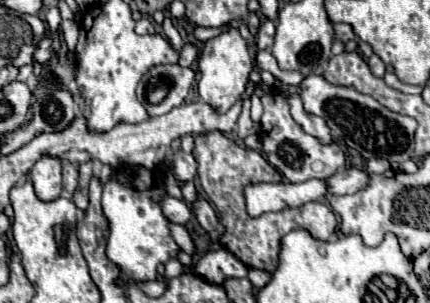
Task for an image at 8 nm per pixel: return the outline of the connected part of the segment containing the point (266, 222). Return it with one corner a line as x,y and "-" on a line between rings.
213,131
209,135
195,137
193,157
197,161
197,173
199,173
201,187
207,193
209,201
213,203
219,215
219,223
225,227
225,233
219,237
219,243
247,267
273,273
277,269
277,259
279,259
279,241
285,233
293,229
307,229
313,237
323,239
323,241
331,239
331,235
335,233
335,227
337,227
335,215
321,201
305,203
303,211
297,207
291,207
291,209
283,209
277,213
265,213
257,219
251,219
247,215
243,187
249,185
251,181
281,181
281,173
275,167
271,167
269,161
261,153
253,149
245,149
233,143
231,139
227,139
225,135
221,135
219,131

